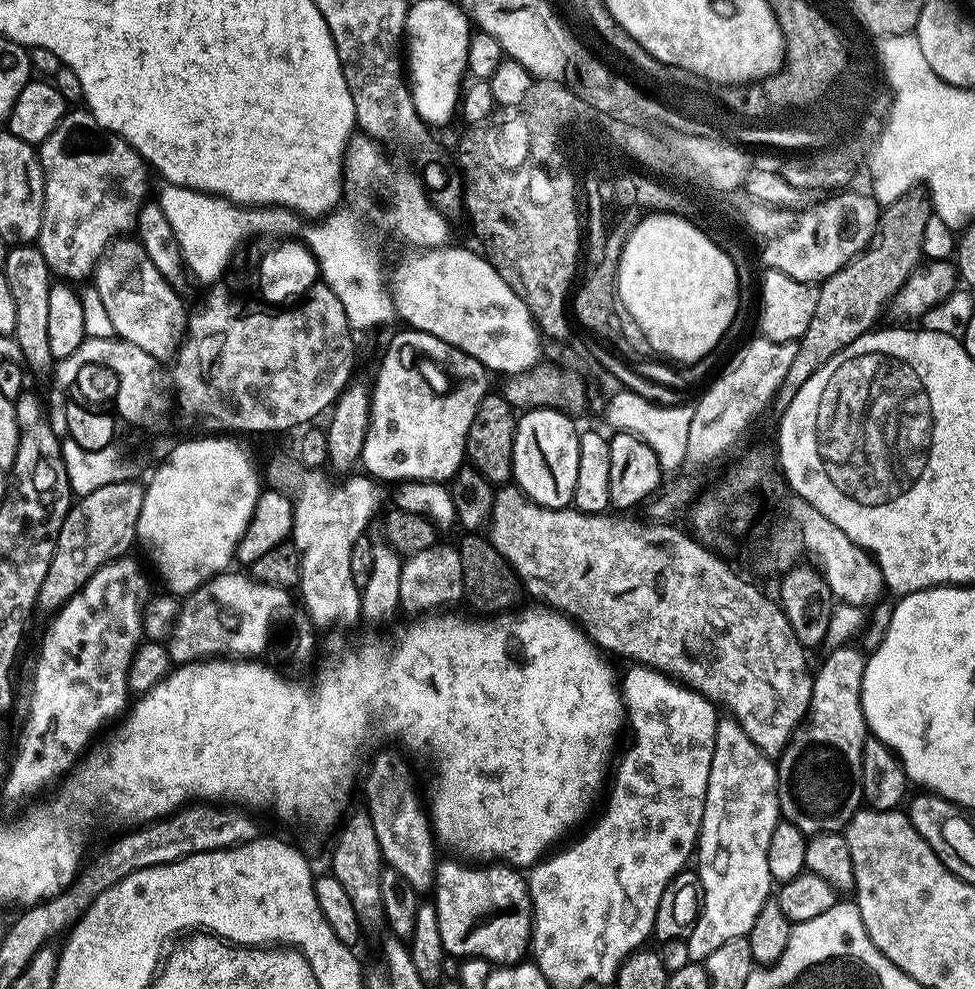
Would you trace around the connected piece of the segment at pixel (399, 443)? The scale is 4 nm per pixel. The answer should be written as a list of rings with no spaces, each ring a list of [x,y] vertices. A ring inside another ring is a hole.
[[[403,331],[389,342],[376,372],[376,385],[370,388],[370,430],[360,451],[363,471],[380,482],[448,482],[465,463],[474,410],[490,392],[489,373],[474,357],[434,338],[434,334]],[[416,356],[445,368],[456,379],[456,385],[449,392],[435,392],[427,378],[412,368]]]

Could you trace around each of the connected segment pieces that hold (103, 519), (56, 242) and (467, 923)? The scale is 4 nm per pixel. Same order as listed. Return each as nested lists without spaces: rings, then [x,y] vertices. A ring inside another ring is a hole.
[[[131,479],[119,480],[110,486],[102,486],[90,494],[79,497],[69,507],[58,534],[54,558],[50,570],[40,587],[36,599],[39,611],[55,614],[76,592],[80,591],[98,569],[129,555],[132,543],[137,543],[136,527],[144,501],[144,488],[132,484]]]
[[[87,110],[81,112],[65,111],[63,118],[58,122],[58,126],[46,137],[43,144],[38,148],[38,168],[44,171],[44,196],[42,192],[42,207],[40,210],[40,235],[38,237],[38,247],[44,256],[44,261],[49,266],[49,269],[61,281],[76,282],[72,280],[84,280],[95,273],[98,265],[103,261],[106,253],[109,251],[110,245],[121,234],[128,234],[132,227],[135,226],[136,220],[141,219],[142,213],[146,207],[144,199],[148,196],[148,172],[150,173],[149,165],[135,150],[133,150],[127,142],[122,139],[116,132],[111,132],[108,128],[103,128],[102,125],[94,118],[94,114]]]
[[[441,863],[436,869],[436,882],[434,885],[434,903],[438,914],[438,930],[442,934],[442,946],[445,953],[457,958],[484,959],[492,966],[513,966],[521,963],[525,959],[524,955],[529,955],[532,942],[532,896],[528,892],[527,879],[517,869],[511,866],[499,866],[500,868],[472,868],[476,866],[465,866],[463,863],[456,864]]]

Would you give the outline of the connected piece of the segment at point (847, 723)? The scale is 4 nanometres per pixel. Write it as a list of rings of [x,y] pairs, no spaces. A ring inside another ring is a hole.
[[[845,646],[843,648],[831,649],[824,660],[824,665],[814,672],[812,681],[812,697],[808,703],[808,713],[801,720],[800,724],[792,731],[791,738],[788,739],[788,745],[784,751],[780,753],[775,761],[776,766],[776,793],[778,794],[778,806],[780,807],[780,815],[783,819],[790,821],[794,826],[798,826],[798,830],[802,830],[804,835],[811,838],[821,834],[840,834],[848,827],[848,824],[854,818],[856,812],[861,811],[864,804],[864,791],[862,790],[862,754],[864,753],[864,742],[869,739],[870,733],[868,723],[864,720],[864,707],[860,701],[860,687],[862,686],[862,678],[864,677],[864,666],[866,663],[865,653],[860,653],[853,646]]]

